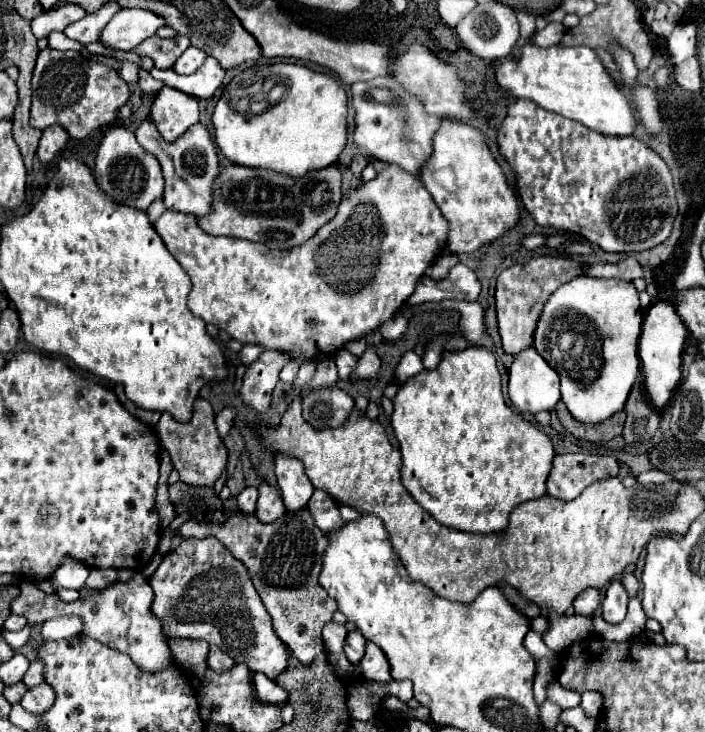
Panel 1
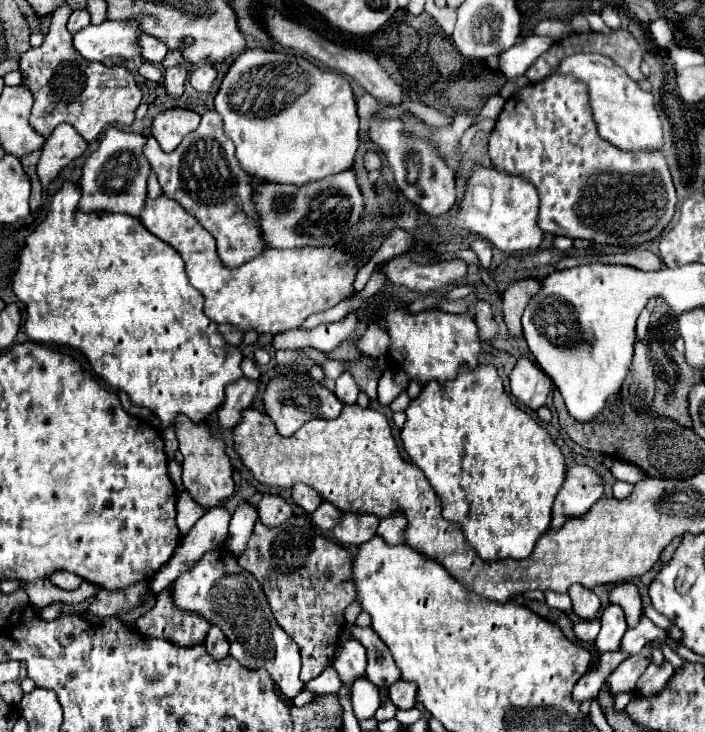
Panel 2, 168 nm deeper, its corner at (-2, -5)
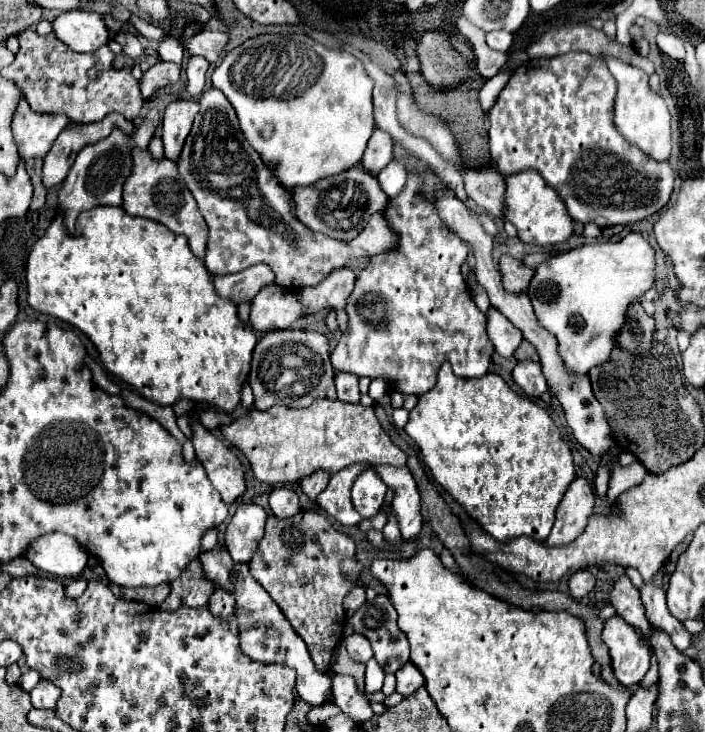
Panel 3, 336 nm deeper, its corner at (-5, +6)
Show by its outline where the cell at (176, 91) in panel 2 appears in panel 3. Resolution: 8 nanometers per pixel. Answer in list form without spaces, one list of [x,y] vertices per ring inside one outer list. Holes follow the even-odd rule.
[[[159,61],[157,65],[153,65],[149,71],[145,71],[143,75],[143,83],[141,83],[141,93],[147,99],[149,95],[153,95],[157,89],[165,87],[165,85],[173,85],[177,83],[181,77],[181,65],[177,63],[167,63],[167,61]]]

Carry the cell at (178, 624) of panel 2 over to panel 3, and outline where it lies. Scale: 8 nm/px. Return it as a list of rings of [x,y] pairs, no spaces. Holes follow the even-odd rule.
[[[193,559],[185,567],[185,573],[181,573],[181,577],[177,577],[177,581],[171,581],[169,585],[171,585],[171,593],[161,605],[157,605],[163,611],[177,611],[181,605],[207,607],[209,597],[213,595],[215,589],[213,583],[203,577],[199,559]]]

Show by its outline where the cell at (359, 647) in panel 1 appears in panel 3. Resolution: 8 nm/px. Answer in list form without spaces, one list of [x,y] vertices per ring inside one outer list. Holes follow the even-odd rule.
[[[359,633],[347,635],[347,637],[343,639],[343,647],[347,649],[349,657],[351,657],[353,661],[357,661],[357,663],[367,663],[367,661],[373,657],[373,651],[371,651],[369,641],[367,641],[363,635],[359,635]]]

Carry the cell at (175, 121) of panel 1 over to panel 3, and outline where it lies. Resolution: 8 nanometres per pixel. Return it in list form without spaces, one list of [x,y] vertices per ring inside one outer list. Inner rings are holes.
[[[173,101],[167,105],[163,113],[163,145],[165,145],[165,157],[177,159],[181,153],[181,147],[185,143],[185,137],[191,131],[193,119],[199,113],[199,101]]]

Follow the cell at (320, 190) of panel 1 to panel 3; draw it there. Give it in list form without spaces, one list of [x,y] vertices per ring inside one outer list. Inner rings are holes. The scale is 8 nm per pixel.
[[[351,167],[345,173],[293,189],[293,205],[295,217],[309,229],[331,239],[351,241],[365,229],[369,217],[375,211],[383,211],[383,207],[387,205],[387,195],[381,191],[377,177],[361,171],[359,167]]]

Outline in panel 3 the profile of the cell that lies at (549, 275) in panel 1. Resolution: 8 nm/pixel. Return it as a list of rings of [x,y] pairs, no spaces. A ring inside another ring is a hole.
[[[503,257],[501,259],[501,277],[503,277],[503,287],[507,293],[521,295],[527,291],[529,281],[533,279],[533,271],[529,267],[525,267],[521,261]]]

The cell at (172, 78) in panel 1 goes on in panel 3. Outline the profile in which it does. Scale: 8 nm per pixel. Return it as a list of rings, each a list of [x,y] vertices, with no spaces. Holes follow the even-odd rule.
[[[195,55],[195,57],[189,59],[189,65],[187,65],[185,73],[187,73],[187,79],[189,79],[189,83],[187,83],[187,93],[189,93],[191,97],[199,97],[199,95],[203,93],[207,69],[209,69],[209,61],[207,61],[205,57]]]

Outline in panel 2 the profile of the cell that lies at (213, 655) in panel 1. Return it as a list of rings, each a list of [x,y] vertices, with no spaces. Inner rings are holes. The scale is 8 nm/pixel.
[[[210,626],[208,634],[206,634],[206,642],[204,642],[204,644],[206,644],[206,650],[208,650],[216,660],[226,658],[228,648],[230,648],[230,644],[228,644],[228,640],[226,640],[224,632],[222,632],[218,626]]]

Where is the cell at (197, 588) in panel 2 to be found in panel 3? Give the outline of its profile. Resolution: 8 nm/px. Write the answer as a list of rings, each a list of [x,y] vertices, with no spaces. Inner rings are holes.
[[[215,547],[211,551],[201,553],[201,565],[203,565],[203,577],[207,581],[213,581],[215,587],[225,589],[235,597],[235,613],[239,621],[239,641],[241,641],[241,651],[245,651],[247,657],[259,663],[281,663],[297,673],[295,689],[297,695],[311,703],[311,705],[321,705],[329,699],[331,695],[331,679],[325,673],[319,673],[309,657],[309,651],[305,649],[305,643],[293,633],[293,627],[289,621],[285,621],[283,613],[277,609],[277,603],[261,589],[257,579],[249,573],[247,563],[235,563],[229,557],[229,551],[225,547]]]

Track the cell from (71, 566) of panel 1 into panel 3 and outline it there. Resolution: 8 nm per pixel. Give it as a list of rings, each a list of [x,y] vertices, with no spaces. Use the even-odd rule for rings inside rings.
[[[63,533],[41,537],[29,547],[25,557],[43,573],[59,579],[77,579],[87,567],[89,559],[85,549],[77,541]]]

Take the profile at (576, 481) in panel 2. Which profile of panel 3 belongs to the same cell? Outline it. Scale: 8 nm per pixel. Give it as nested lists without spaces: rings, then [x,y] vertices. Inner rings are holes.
[[[575,477],[563,495],[563,501],[557,507],[555,525],[545,545],[571,543],[585,529],[587,519],[593,513],[593,505],[595,495],[591,483],[585,477]]]

